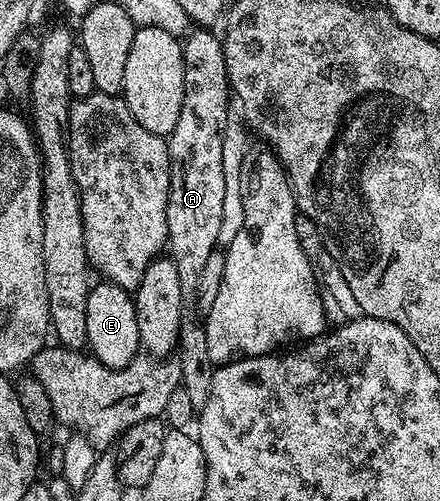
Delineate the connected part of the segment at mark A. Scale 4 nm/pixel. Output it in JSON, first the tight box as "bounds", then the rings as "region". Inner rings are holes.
{"bounds":[166,27,230,298],"region":[[[193,27],[183,37],[182,47],[186,74],[182,94],[182,114],[178,114],[178,126],[174,126],[172,135],[167,137],[170,154],[170,194],[166,206],[168,223],[166,248],[174,262],[174,270],[178,270],[178,286],[182,286],[182,294],[185,298],[192,298],[198,290],[198,274],[202,274],[210,254],[217,251],[222,230],[222,202],[226,202],[226,174],[222,174],[222,134],[230,119],[228,113],[230,85],[226,74],[224,42],[213,29]]]}

